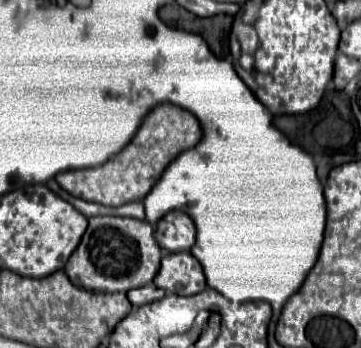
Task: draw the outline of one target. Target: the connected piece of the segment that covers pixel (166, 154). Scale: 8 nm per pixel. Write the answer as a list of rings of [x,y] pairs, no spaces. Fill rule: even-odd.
[[[170,102],[154,106],[142,120],[134,138],[106,164],[86,170],[66,170],[56,176],[56,182],[82,200],[98,202],[104,206],[122,206],[134,200],[142,200],[158,182],[164,168],[184,150],[196,146],[202,138],[200,124],[194,114],[174,106]]]

